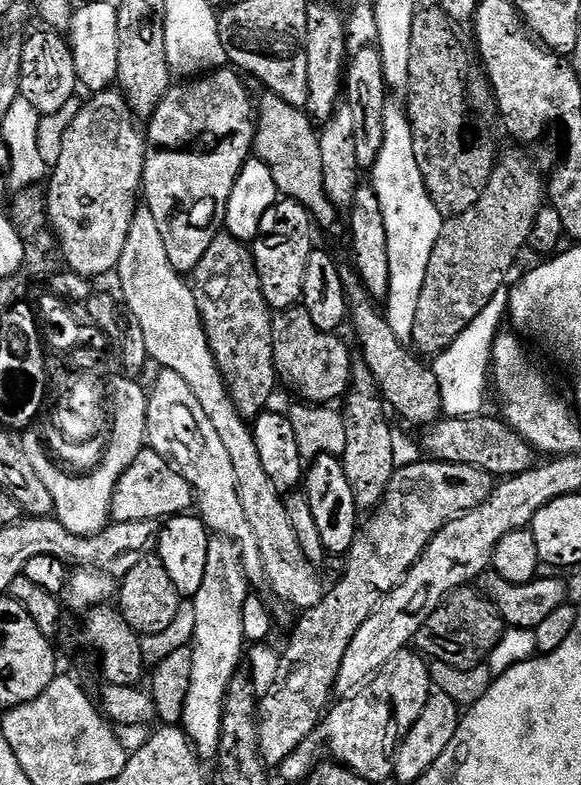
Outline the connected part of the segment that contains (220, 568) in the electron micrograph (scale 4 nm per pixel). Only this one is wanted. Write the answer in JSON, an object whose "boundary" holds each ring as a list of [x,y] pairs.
{"boundary":[[[225,536],[209,539],[206,554],[206,574],[202,586],[192,600],[195,626],[191,640],[192,665],[190,666],[190,690],[184,703],[182,727],[192,747],[201,757],[215,757],[220,747],[222,730],[222,706],[230,682],[238,675],[240,655],[245,655],[246,641],[242,630],[242,610],[250,595],[250,581],[244,572],[240,557],[240,545]]]}

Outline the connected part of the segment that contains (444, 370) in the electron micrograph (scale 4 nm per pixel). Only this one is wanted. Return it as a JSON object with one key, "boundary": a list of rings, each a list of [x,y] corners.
{"boundary":[[[507,287],[500,288],[486,302],[486,307],[480,311],[478,318],[450,342],[446,351],[441,352],[434,360],[434,371],[438,378],[438,390],[442,398],[442,412],[445,417],[466,418],[467,416],[479,416],[485,411],[484,391],[490,388],[490,369],[492,367],[492,347],[496,337],[502,331],[508,315],[508,294]]]}

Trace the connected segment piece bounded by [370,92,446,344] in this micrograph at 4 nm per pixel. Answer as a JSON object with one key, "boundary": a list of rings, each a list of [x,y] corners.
{"boundary":[[[396,92],[389,93],[383,108],[384,142],[377,162],[370,170],[370,184],[379,200],[379,209],[382,210],[389,251],[390,290],[384,301],[384,313],[394,336],[408,344],[413,336],[415,311],[418,310],[418,299],[430,264],[430,254],[434,254],[434,242],[438,242],[438,234],[442,234],[446,217],[429,198],[425,188],[416,156],[416,132],[412,129],[409,113],[406,114],[405,97],[401,96]]]}

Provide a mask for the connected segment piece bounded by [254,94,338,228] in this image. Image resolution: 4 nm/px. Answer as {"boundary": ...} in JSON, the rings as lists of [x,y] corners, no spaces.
{"boundary":[[[264,94],[261,100],[259,97],[254,156],[270,166],[270,174],[274,174],[276,190],[281,197],[301,204],[319,227],[320,224],[324,228],[335,226],[338,210],[323,186],[318,128],[305,109],[290,106],[271,94]]]}

